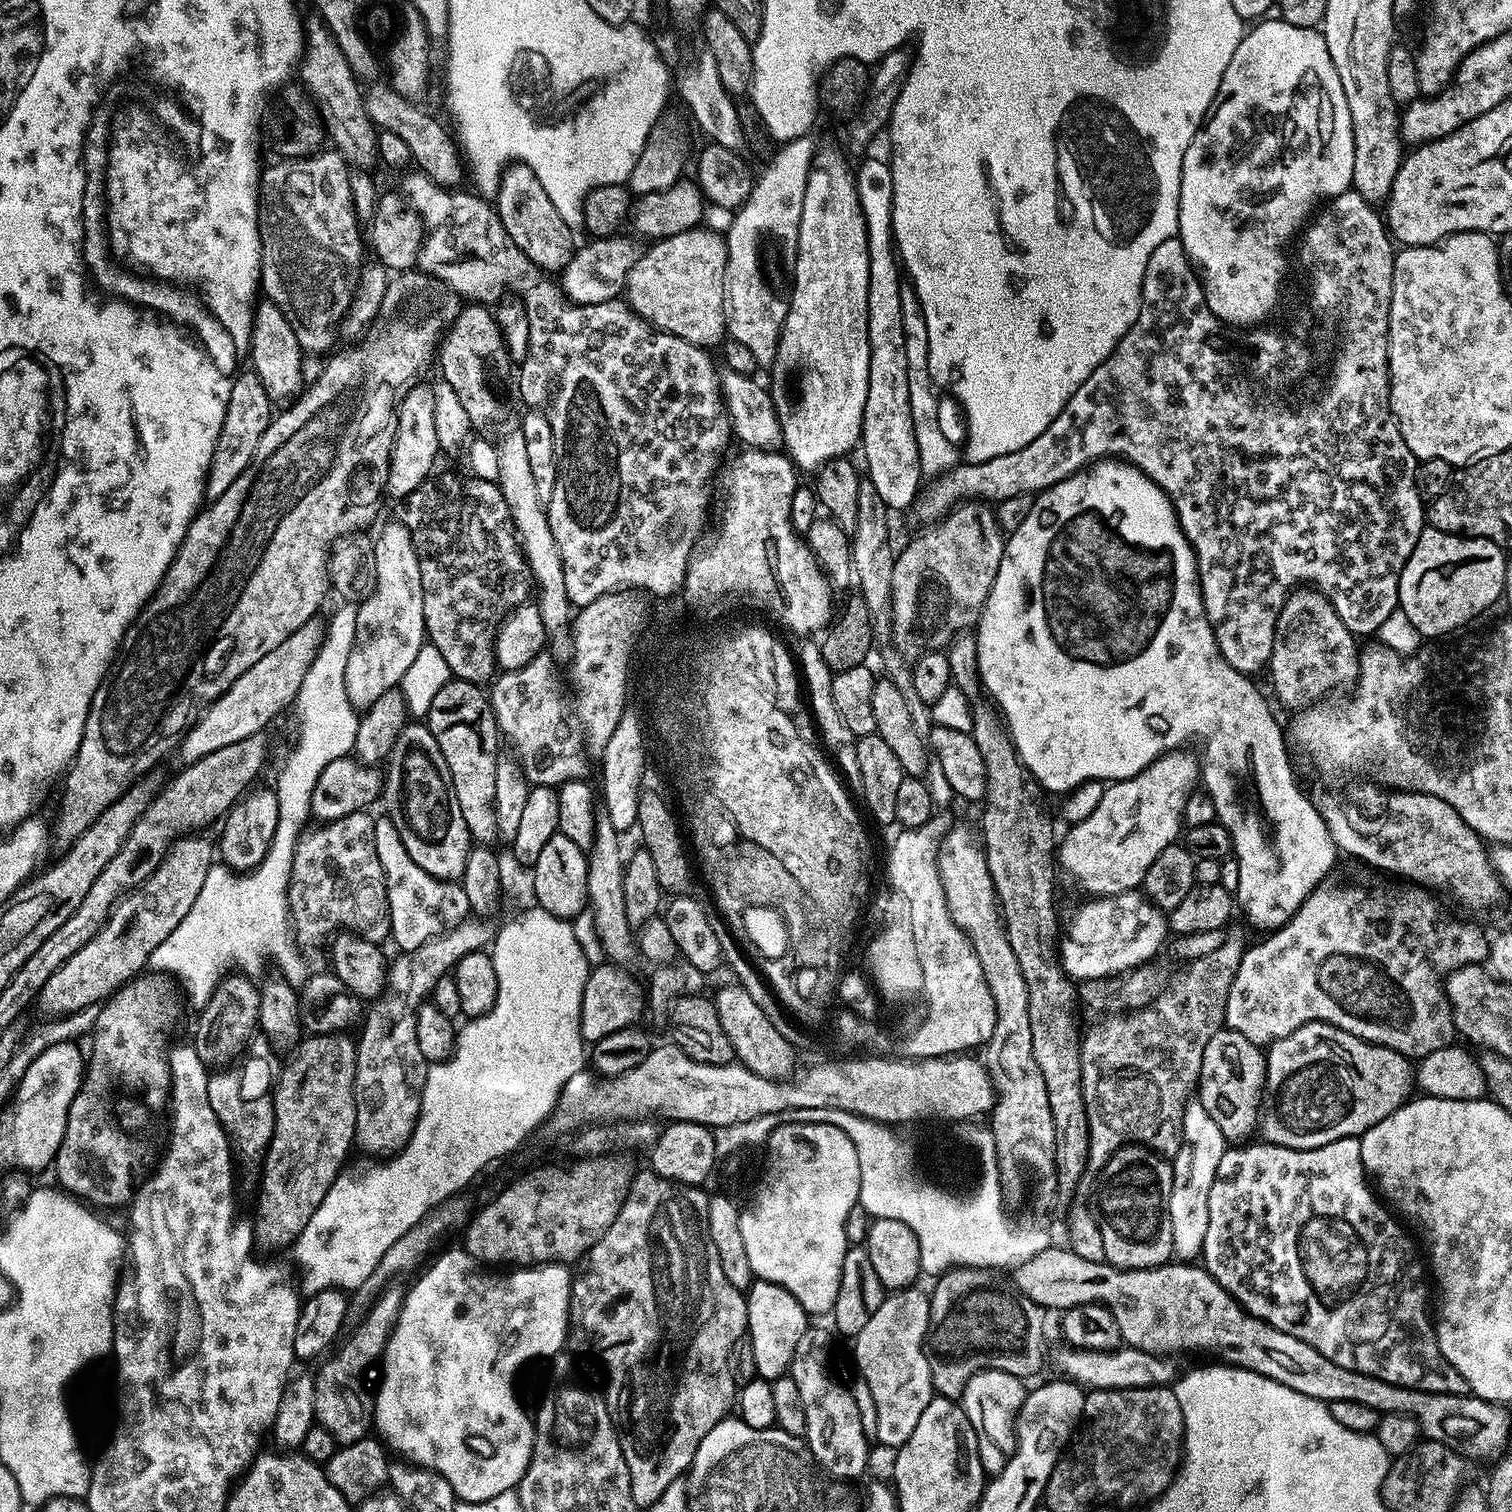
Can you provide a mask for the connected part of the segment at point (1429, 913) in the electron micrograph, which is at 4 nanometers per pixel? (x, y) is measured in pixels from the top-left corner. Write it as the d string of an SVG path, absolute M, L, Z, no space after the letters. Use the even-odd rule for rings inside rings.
M1358 866L1353 872L1344 872L1340 877L1329 878L1316 885L1312 893L1302 902L1302 906L1291 918L1287 920L1283 928L1275 929L1265 938L1261 944L1256 944L1247 949L1242 958L1242 962L1238 966L1238 970L1234 974L1234 982L1230 986L1230 994L1226 1002L1226 1014L1224 1022L1232 1031L1242 1034L1246 1038L1250 1038L1250 1042L1261 1046L1273 1044L1275 1040L1286 1038L1286 1034L1294 1034L1294 1030L1298 1030L1298 1026L1314 1022L1320 1016L1332 1016L1332 1008L1328 1008L1328 1004L1324 1004L1324 998L1328 998L1330 1002L1334 1002L1334 1006L1338 1010L1342 1010L1348 1016L1354 1016L1352 1010L1348 1012L1348 1008L1366 1008L1366 1004L1360 1000L1362 990L1370 990L1370 994L1374 996L1374 1010L1376 1010L1376 1026L1384 1026L1388 1030L1388 968L1390 972L1408 988L1408 992L1412 994L1412 1002L1414 1002L1414 1018L1416 1024L1408 1026L1408 1028L1396 1028L1396 1030L1388 1030L1388 1048L1400 1052L1403 1056L1409 1058L1423 1058L1434 1054L1434 1050L1442 1050L1449 1047L1453 1043L1452 1039L1457 1039L1458 1033L1455 1026L1455 1019L1452 1017L1451 1002L1448 1001L1448 995L1445 992L1446 977L1449 973L1457 971L1460 967L1466 967L1468 964L1478 964L1489 959L1489 937L1484 937L1484 932L1476 924L1471 924L1468 920L1459 920L1456 916L1444 912L1444 908L1435 900L1433 893L1424 886L1413 886L1408 882L1392 882L1396 884L1387 884L1383 875L1377 874L1371 867Z

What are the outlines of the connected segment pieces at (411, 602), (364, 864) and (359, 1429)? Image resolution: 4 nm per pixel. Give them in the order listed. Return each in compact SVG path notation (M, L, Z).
M403 521L388 522L378 534L375 533L370 548L370 561L374 569L375 588L358 604L354 642L350 646L349 657L346 658L344 678L346 694L357 710L369 708L378 702L378 698L382 698L382 694L386 694L386 690L397 687L406 674L406 669L410 667L410 662L414 662L418 650L426 642L422 614L422 570L418 566L418 554L412 545L412 535Z
M364 810L351 812L348 816L316 826L320 828L309 827L297 837L288 882L288 914L291 931L301 945L316 944L324 939L327 941L341 930L373 942L379 941L379 936L389 935L388 883L384 877L382 862L378 862L378 850L374 842L376 821L371 815L368 817L368 814Z
M388 1286L380 1292L372 1307L363 1314L362 1319L359 1321L361 1324L345 1338L344 1345L342 1345L332 1357L329 1355L327 1359L323 1361L325 1364L322 1365L317 1372L314 1372L314 1383L316 1385L316 1393L314 1394L314 1410L316 1411L315 1423L328 1431L329 1434L336 1439L337 1445L341 1446L358 1442L366 1436L366 1433L369 1431L367 1428L371 1429L373 1427L374 1400L371 1395L364 1396L364 1371L366 1371L375 1360L377 1363L377 1361L381 1359L392 1325L400 1313L402 1292L399 1292L399 1290L394 1287L395 1286Z

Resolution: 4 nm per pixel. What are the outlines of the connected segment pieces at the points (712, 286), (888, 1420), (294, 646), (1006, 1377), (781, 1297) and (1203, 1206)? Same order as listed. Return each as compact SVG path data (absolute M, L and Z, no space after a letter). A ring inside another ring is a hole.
M697 226L682 234L674 234L665 240L657 240L633 259L626 285L626 303L643 320L660 329L682 338L705 350L711 344L719 345L726 336L726 309L724 306L724 267L728 246L723 235L711 232L705 226Z
M920 1286L901 1288L885 1295L882 1306L870 1314L866 1326L854 1338L856 1344L852 1348L852 1356L856 1359L856 1368L859 1379L870 1386L870 1394L874 1398L876 1407L875 1439L878 1438L889 1450L903 1446L914 1434L914 1426L918 1426L918 1418L922 1418L922 1410L931 1402L934 1395L932 1375L928 1359L924 1353L924 1337L928 1335L928 1322L932 1319L932 1305L927 1291L923 1292Z
M319 619L307 620L301 628L294 630L270 654L258 658L230 687L224 691L217 700L213 700L199 713L198 719L184 733L178 744L178 752L185 756L185 761L191 762L210 754L214 750L222 750L222 746L234 746L234 742L242 742L242 738L250 738L254 734L264 732L267 724L296 699L298 690L302 686L302 678L306 678L306 670L310 662L314 662L320 641L324 639L325 629L319 624Z
M988 1368L985 1372L974 1374L970 1382L966 1382L962 1407L966 1418L976 1431L980 1447L980 1461L985 1473L1001 1472L1009 1456L1016 1451L1016 1429L1014 1421L1020 1408L1024 1405L1026 1395L1025 1381L1014 1374L1006 1374L1002 1370Z
M757 1279L752 1287L747 1289L746 1299L748 1301L746 1344L752 1347L755 1375L769 1382L777 1380L779 1376L789 1375L798 1338L802 1338L802 1334L810 1327L809 1313L805 1312L804 1307L796 1301L794 1294L769 1280Z
M1199 1100L1189 1101L1184 1109L1183 1140L1178 1154L1171 1159L1171 1192L1168 1195L1168 1213L1171 1218L1172 1253L1182 1262L1192 1262L1201 1257L1209 1225L1210 1188L1216 1177L1218 1162L1227 1151L1225 1139L1214 1118L1207 1114Z

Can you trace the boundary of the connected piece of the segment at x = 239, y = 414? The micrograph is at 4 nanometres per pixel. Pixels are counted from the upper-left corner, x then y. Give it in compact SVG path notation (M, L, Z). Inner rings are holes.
M245 370L233 379L222 433L219 434L214 458L211 459L211 466L208 468L208 479L205 480L205 495L209 499L213 500L224 494L233 485L238 475L242 474L242 470L253 460L258 442L271 424L272 411L274 412L271 400L265 394L265 388L256 372Z

